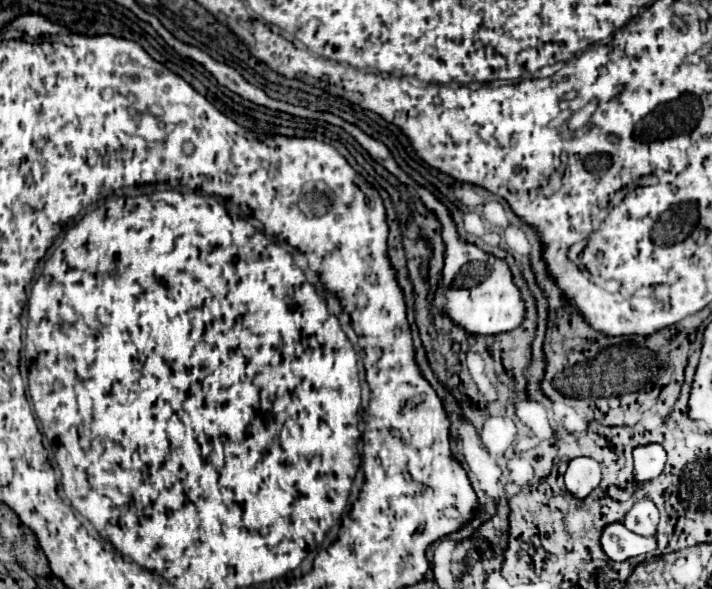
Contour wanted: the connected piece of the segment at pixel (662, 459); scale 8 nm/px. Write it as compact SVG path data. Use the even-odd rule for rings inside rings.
M648 444L634 450L634 484L642 486L660 476L666 464L666 452L660 444Z

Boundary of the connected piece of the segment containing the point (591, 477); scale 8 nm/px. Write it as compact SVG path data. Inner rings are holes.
M577 457L568 464L566 488L576 498L586 498L600 486L600 464L590 457Z

